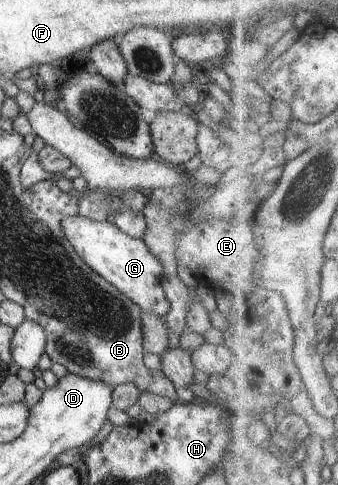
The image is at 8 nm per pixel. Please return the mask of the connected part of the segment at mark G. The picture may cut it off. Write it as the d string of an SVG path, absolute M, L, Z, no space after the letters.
M80 214L64 217L61 228L64 237L76 250L80 259L120 293L131 299L140 309L144 312L152 312L161 318L169 313L171 303L161 284L162 264L152 255L142 239L126 235L112 221L99 222Z

